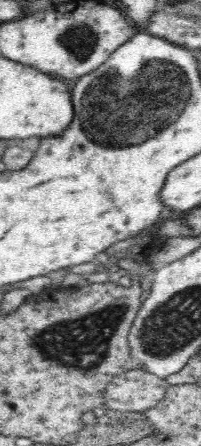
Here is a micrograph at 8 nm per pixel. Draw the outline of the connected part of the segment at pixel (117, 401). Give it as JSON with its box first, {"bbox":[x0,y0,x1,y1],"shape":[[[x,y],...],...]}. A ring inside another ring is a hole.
{"bbox":[103,366,168,412],"shape":[[[137,366],[109,381],[103,405],[119,412],[145,412],[165,397],[168,386],[164,378]]]}

